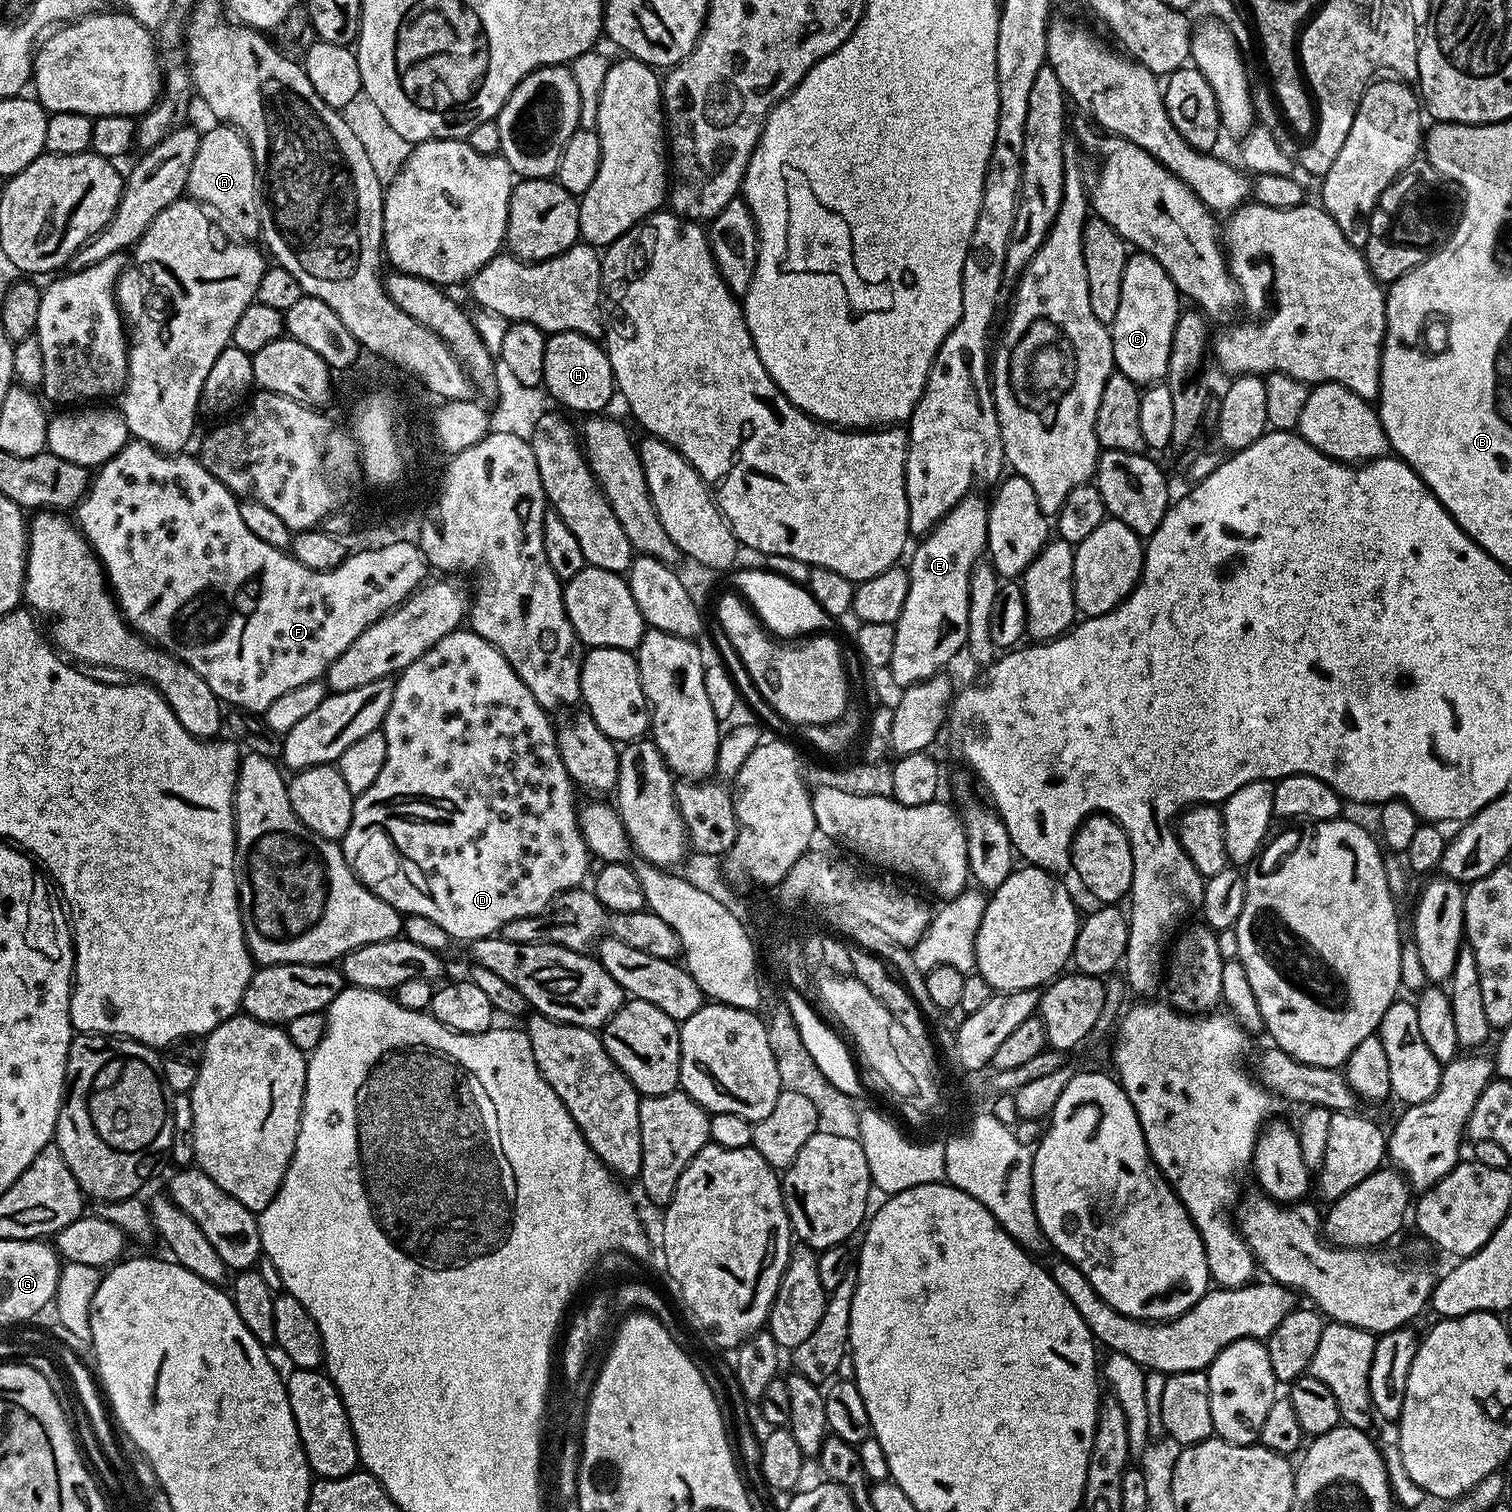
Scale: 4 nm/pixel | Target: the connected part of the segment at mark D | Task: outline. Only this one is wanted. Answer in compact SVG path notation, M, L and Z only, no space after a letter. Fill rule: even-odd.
M457 630L446 634L442 642L430 646L422 658L410 662L410 666L395 677L394 683L394 698L382 725L386 738L386 766L382 766L382 774L378 774L374 786L353 799L350 826L342 841L344 857L352 873L378 898L394 906L397 912L430 918L430 922L438 922L453 941L463 942L497 935L510 922L547 913L560 893L581 887L588 872L590 853L580 829L580 813L576 804L578 792L562 762L556 741L557 729L554 724L552 728L548 721L551 720L549 713L544 711L534 694L530 694L522 678L514 674L504 655L477 632Z

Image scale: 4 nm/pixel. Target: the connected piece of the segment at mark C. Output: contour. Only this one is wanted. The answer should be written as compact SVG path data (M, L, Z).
M1141 251L1129 255L1126 270L1122 274L1122 302L1118 314L1114 314L1114 322L1110 326L1110 331L1115 371L1126 374L1126 378L1130 378L1138 386L1163 381L1168 375L1168 363L1170 362L1168 342L1174 334L1178 315L1176 300L1178 301L1176 288L1169 281L1166 270L1162 270L1156 260Z

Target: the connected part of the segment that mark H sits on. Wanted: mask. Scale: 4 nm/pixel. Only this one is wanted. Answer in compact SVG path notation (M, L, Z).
M553 332L546 339L546 366L544 367L543 387L561 404L561 409L569 408L572 412L583 414L600 414L614 396L612 367L608 361L607 351L597 341L577 332Z

